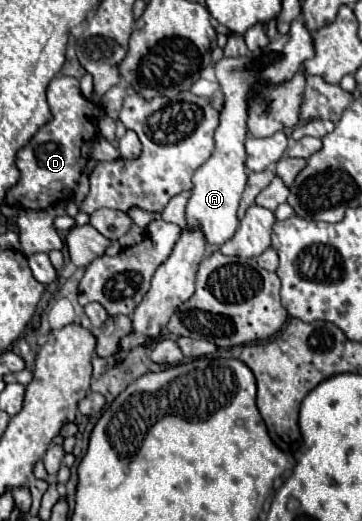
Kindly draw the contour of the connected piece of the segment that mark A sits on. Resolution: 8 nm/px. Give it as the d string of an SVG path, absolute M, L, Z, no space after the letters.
M303 18L291 24L291 32L269 42L269 46L249 52L245 58L221 58L215 64L215 76L225 92L225 108L221 110L221 122L215 130L215 150L211 158L193 174L193 190L187 202L187 224L191 230L201 228L207 244L221 246L233 238L239 220L237 208L241 194L247 184L245 170L245 134L247 134L247 96L257 86L259 80L265 82L285 82L295 76L301 64L313 58L313 32L305 26Z

